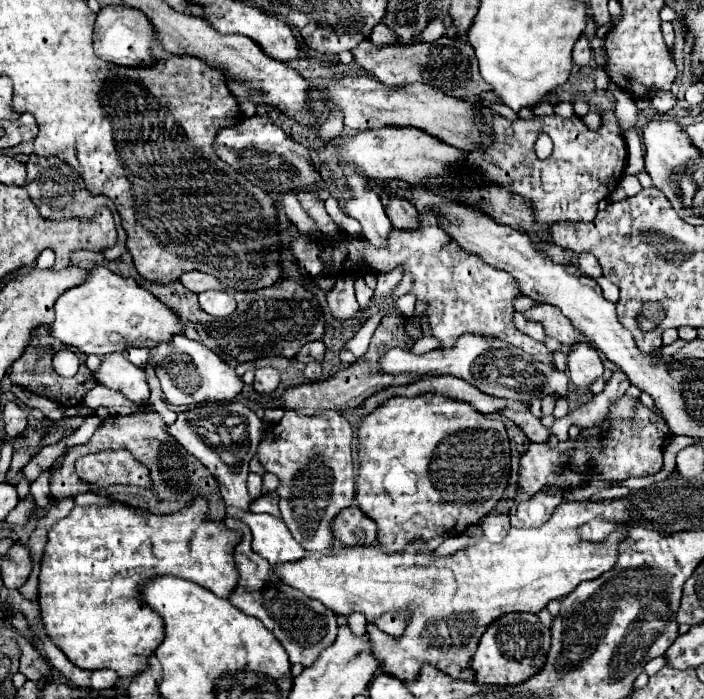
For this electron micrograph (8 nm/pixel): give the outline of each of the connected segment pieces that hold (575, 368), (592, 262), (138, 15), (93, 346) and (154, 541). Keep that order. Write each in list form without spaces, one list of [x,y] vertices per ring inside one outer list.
[[[584,340],[570,348],[568,374],[570,374],[570,380],[574,382],[578,394],[588,392],[590,384],[596,378],[600,378],[602,372],[604,372],[604,366],[602,366],[602,360],[600,360],[596,348],[592,348]]]
[[[580,254],[580,258],[578,258],[578,268],[580,268],[586,276],[590,276],[590,278],[594,278],[594,280],[602,276],[602,268],[600,268],[598,260],[596,260],[592,254]]]
[[[104,6],[98,12],[96,26],[94,26],[94,52],[104,62],[116,64],[116,66],[152,66],[154,60],[150,56],[150,48],[158,44],[156,32],[152,22],[146,18],[144,12],[132,10],[128,6]]]
[[[90,268],[88,280],[80,286],[66,290],[56,300],[56,320],[52,324],[52,336],[84,354],[110,354],[122,352],[128,346],[156,346],[170,342],[172,336],[184,334],[184,324],[178,316],[162,304],[148,290],[140,288],[136,280],[122,278],[106,268]]]
[[[196,498],[184,510],[166,516],[120,502],[110,506],[74,506],[66,518],[50,528],[40,566],[38,604],[48,638],[78,668],[110,668],[122,678],[132,678],[148,666],[150,654],[164,640],[164,620],[146,608],[140,588],[156,576],[180,576],[208,588],[220,598],[228,598],[232,588],[236,588],[236,564],[232,564],[232,548],[236,544],[240,544],[240,532],[232,532],[224,522],[208,520],[208,502],[204,498]]]

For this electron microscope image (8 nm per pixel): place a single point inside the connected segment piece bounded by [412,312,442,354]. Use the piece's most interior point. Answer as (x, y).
(427, 342)

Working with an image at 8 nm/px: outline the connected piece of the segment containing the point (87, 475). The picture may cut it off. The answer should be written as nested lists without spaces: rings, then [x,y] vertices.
[[[128,450],[88,454],[76,460],[76,474],[80,480],[108,488],[112,484],[136,484],[152,488],[150,472]]]

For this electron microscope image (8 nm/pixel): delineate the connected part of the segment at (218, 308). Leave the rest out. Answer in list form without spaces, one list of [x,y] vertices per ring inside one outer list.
[[[208,290],[198,294],[198,302],[204,312],[212,316],[230,316],[236,310],[236,300],[222,290]]]

